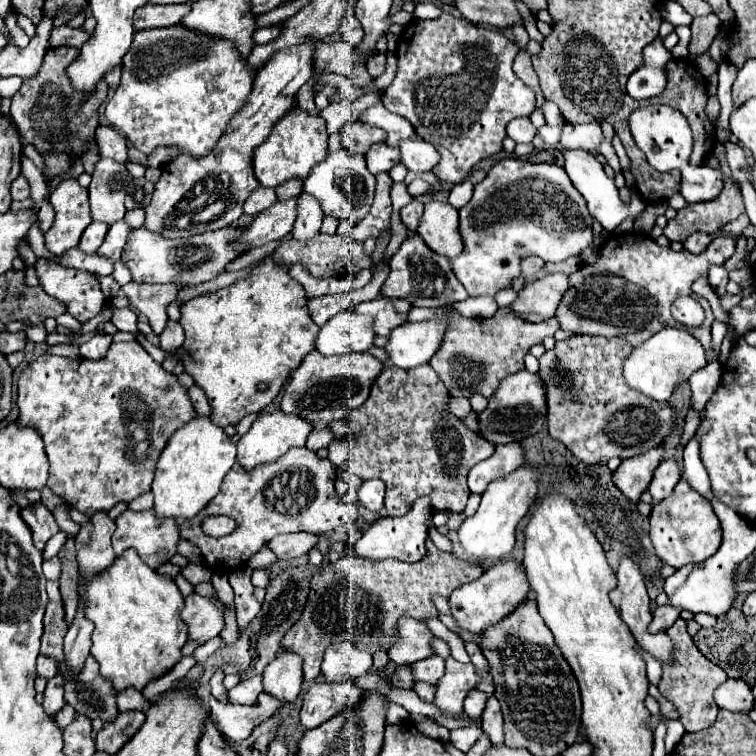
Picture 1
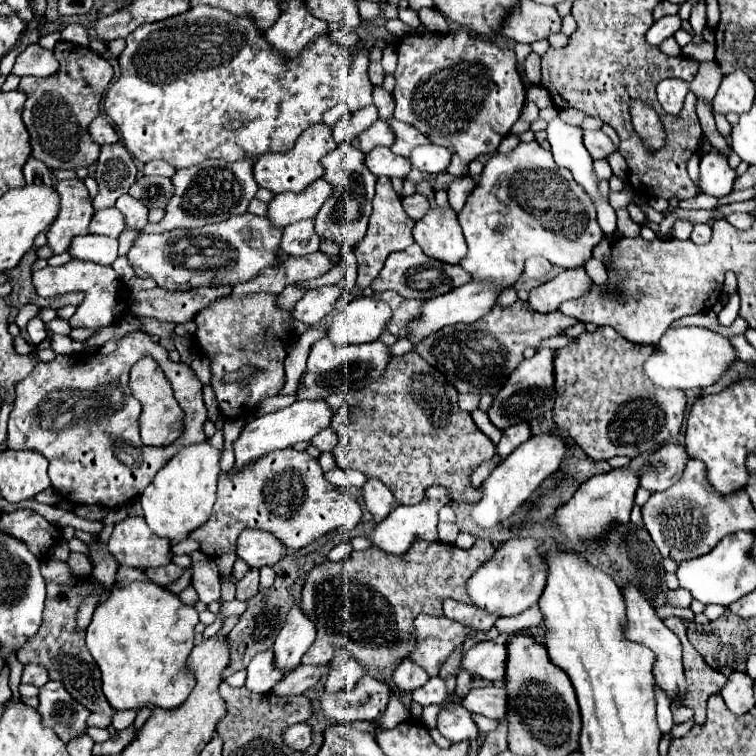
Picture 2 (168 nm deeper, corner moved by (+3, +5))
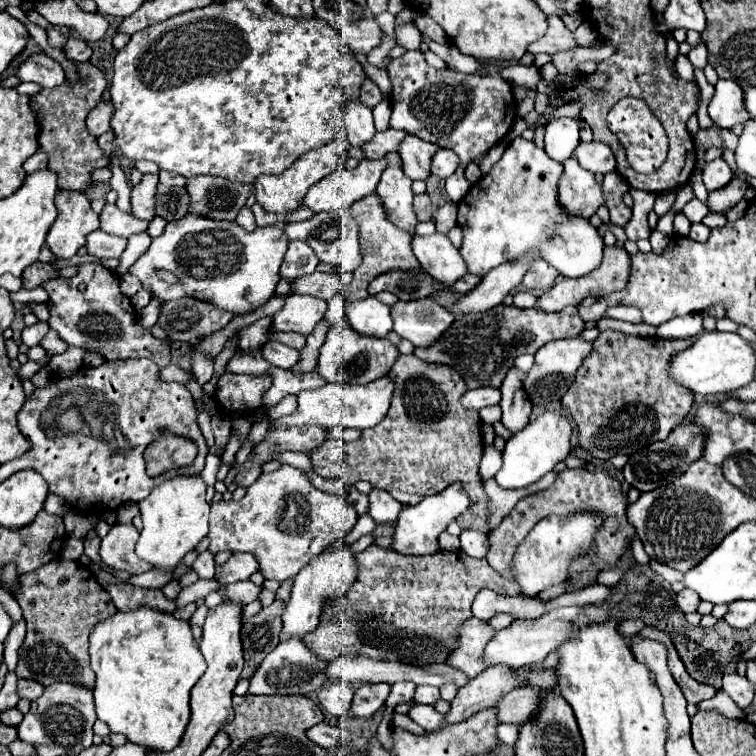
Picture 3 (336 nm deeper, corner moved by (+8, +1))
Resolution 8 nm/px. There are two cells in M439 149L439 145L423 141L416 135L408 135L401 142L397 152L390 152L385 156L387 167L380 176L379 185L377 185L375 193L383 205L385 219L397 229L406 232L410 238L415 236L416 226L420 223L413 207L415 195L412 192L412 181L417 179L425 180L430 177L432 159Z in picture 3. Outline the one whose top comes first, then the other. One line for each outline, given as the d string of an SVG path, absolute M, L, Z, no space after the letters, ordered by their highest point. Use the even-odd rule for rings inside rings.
M408 135L401 142L398 153L406 176L412 180L425 180L431 175L431 163L439 145L423 141L416 135Z
M398 152L387 153L385 159L387 167L380 176L375 193L383 205L385 219L413 238L420 223L413 207L413 180L405 175Z

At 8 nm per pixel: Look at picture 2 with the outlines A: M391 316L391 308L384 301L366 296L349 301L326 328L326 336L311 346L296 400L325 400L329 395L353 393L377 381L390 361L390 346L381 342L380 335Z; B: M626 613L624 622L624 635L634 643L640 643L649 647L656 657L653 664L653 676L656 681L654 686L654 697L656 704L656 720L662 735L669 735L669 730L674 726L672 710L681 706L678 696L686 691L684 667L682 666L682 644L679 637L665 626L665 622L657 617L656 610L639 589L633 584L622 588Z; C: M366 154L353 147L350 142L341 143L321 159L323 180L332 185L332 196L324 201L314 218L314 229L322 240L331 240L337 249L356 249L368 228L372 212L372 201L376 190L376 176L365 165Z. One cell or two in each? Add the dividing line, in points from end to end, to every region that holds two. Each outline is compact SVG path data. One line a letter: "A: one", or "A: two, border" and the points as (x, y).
A: two, border (325, 336), (337, 346), (379, 339)
B: two, border (656, 683), (668, 696), (672, 709)
C: one

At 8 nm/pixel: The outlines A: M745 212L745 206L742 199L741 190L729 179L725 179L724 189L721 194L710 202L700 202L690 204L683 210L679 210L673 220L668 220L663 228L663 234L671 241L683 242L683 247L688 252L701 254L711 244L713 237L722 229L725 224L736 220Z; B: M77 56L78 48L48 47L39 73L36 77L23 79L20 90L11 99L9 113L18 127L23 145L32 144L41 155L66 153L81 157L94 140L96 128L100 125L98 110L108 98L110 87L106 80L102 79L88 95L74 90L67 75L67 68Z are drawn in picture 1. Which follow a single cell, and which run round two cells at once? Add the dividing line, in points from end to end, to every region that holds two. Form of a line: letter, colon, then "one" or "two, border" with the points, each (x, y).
A: two, border (712, 237), (704, 231), (695, 231), (683, 242)
B: one

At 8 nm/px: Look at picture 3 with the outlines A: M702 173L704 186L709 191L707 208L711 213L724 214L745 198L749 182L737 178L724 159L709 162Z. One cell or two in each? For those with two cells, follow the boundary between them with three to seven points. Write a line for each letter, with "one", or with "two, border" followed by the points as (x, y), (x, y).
A: two, border (735, 177), (724, 186), (709, 192)

